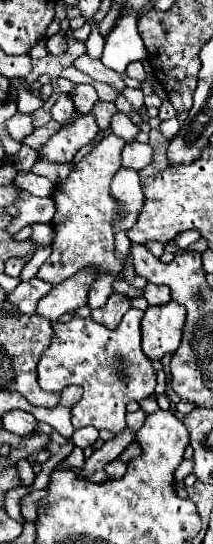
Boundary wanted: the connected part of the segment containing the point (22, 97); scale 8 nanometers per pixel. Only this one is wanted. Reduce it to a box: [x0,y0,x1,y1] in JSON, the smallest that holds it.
[17,85,43,113]

